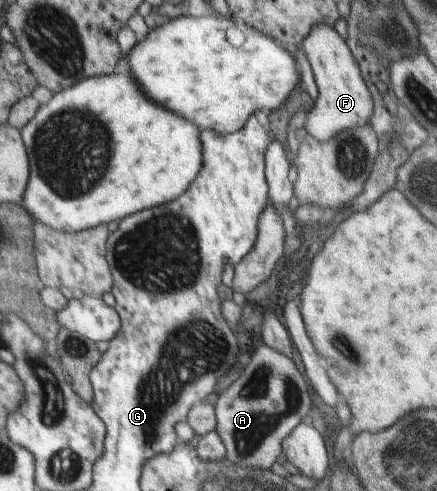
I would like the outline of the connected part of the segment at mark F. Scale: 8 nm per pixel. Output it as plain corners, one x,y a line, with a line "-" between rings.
320,22
304,36
301,42
308,64
310,65
314,84
317,88
317,98
312,109
307,112
303,128
312,138
320,142
328,142
334,136
338,137
346,130
364,126
372,114
372,98
360,77
356,60
352,58
348,46
328,24

